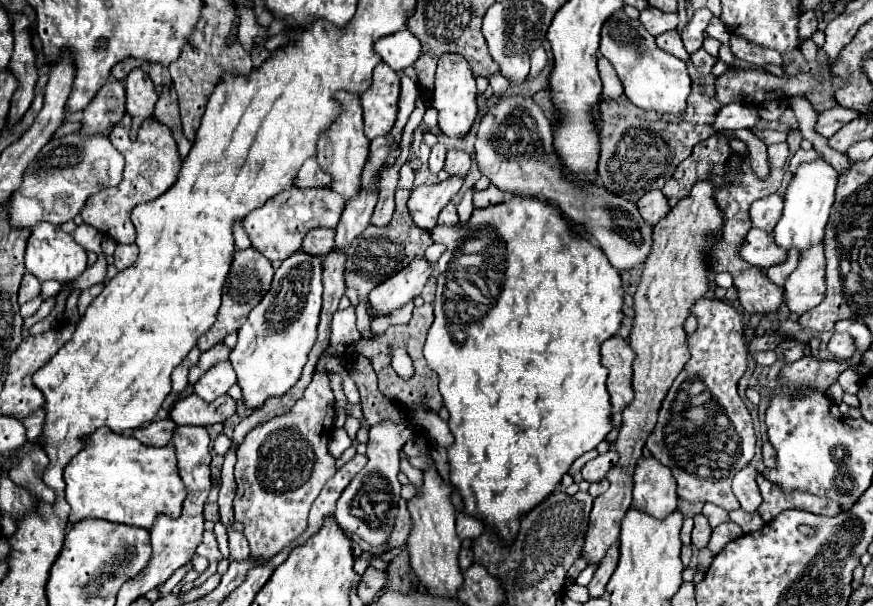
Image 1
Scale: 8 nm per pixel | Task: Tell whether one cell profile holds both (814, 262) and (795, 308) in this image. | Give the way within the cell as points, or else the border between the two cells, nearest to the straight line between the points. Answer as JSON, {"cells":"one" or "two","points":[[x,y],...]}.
{"cells":"one","points":[[793,296]]}

